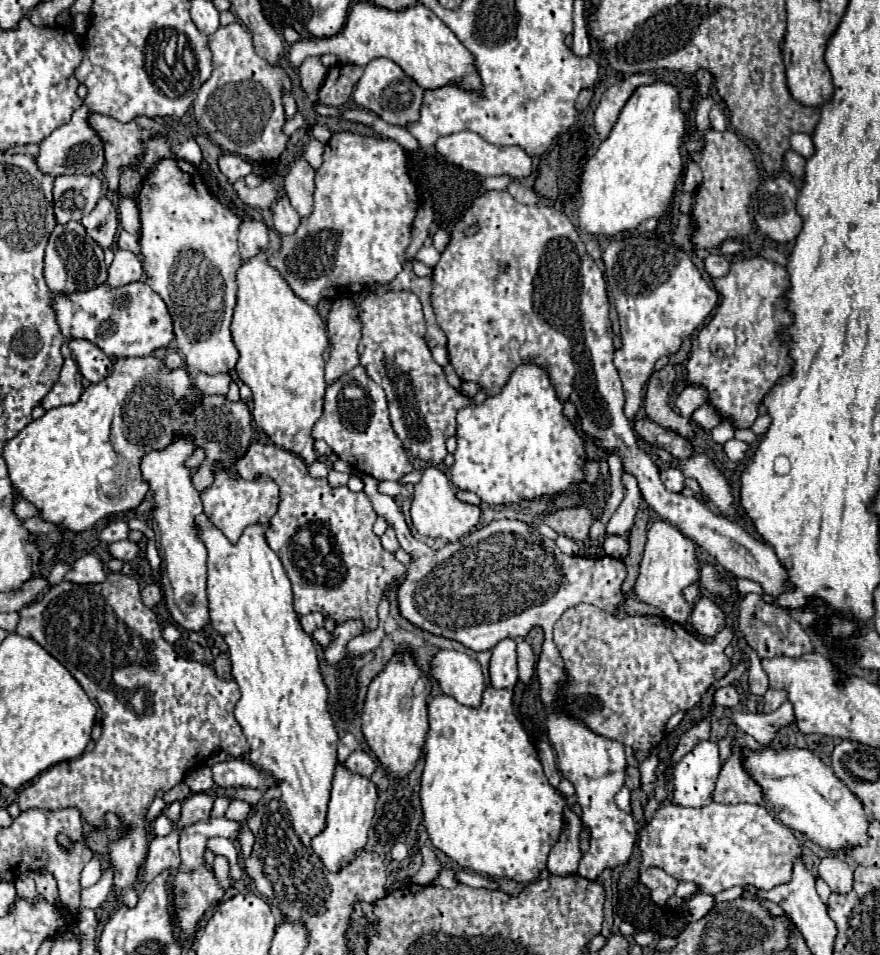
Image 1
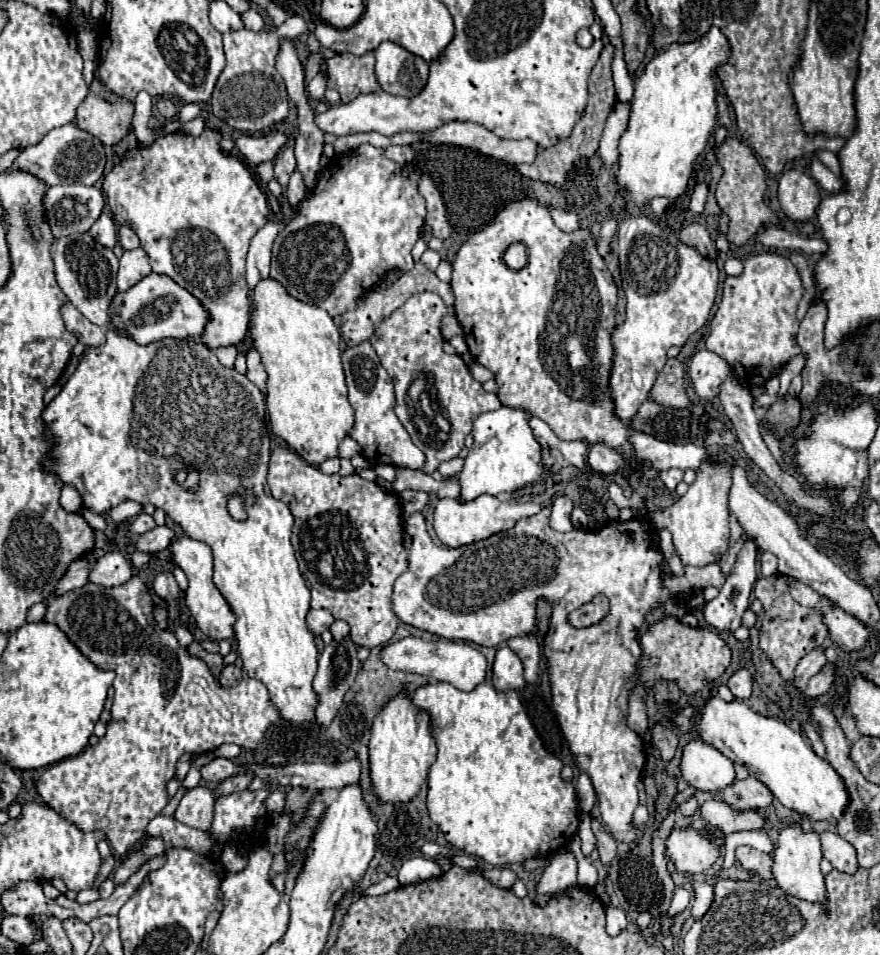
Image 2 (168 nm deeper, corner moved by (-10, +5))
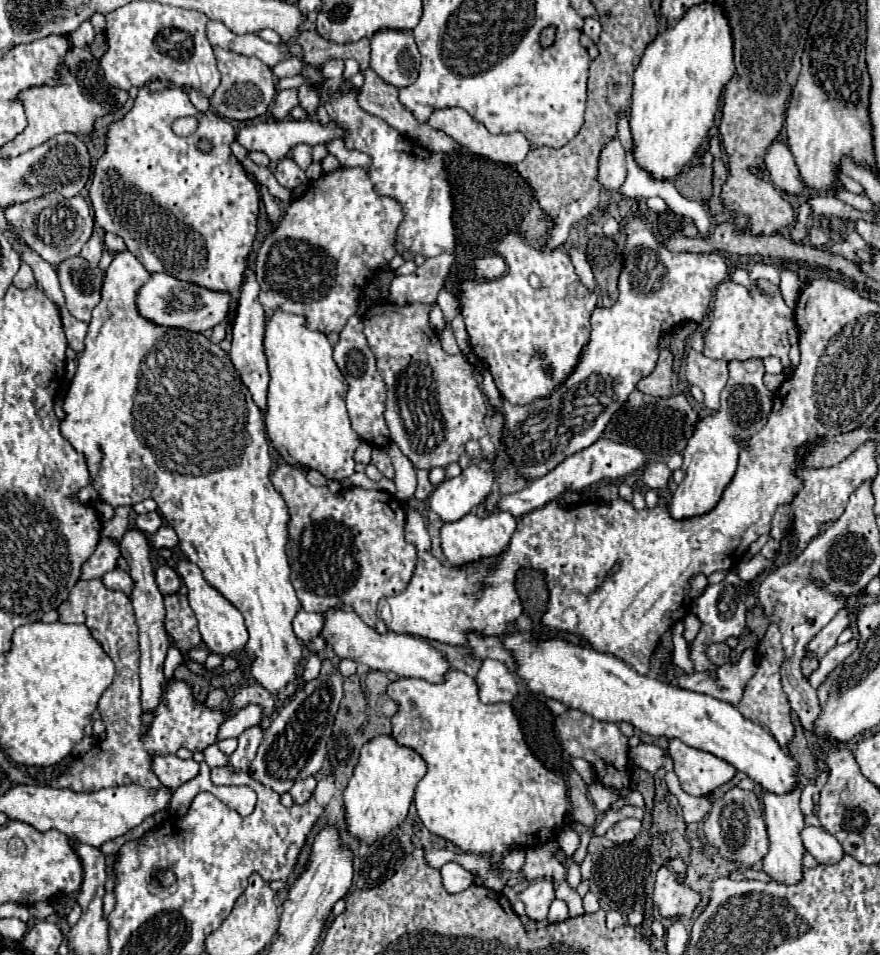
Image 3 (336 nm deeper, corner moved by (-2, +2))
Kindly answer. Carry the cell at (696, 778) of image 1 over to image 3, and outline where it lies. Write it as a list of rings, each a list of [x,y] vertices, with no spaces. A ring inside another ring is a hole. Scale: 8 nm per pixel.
[[[670,740],[670,758],[674,762],[674,772],[686,794],[706,796],[714,788],[726,784],[736,774],[736,768],[722,758],[686,746],[680,740]]]

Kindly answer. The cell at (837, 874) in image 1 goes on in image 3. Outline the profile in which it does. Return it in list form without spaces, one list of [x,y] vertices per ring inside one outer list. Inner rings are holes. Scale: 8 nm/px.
[[[806,826],[802,830],[802,840],[804,840],[806,852],[810,852],[820,864],[834,864],[834,862],[840,862],[844,856],[840,842],[824,828]]]

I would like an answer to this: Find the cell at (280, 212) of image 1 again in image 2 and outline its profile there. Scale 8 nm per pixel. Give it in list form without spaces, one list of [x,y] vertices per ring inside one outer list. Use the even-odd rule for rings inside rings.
[[[294,171],[294,173],[290,175],[290,183],[288,183],[288,187],[286,187],[286,199],[288,199],[288,203],[292,205],[292,209],[298,207],[298,203],[300,203],[302,197],[304,197],[304,193],[306,193],[304,177],[302,177],[300,171]]]

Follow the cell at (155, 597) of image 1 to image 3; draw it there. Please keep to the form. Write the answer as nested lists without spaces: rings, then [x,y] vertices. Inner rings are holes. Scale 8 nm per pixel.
[[[160,566],[156,570],[156,584],[158,584],[162,596],[166,596],[166,594],[176,594],[182,582],[180,582],[180,576],[178,576],[178,572],[174,568]]]

